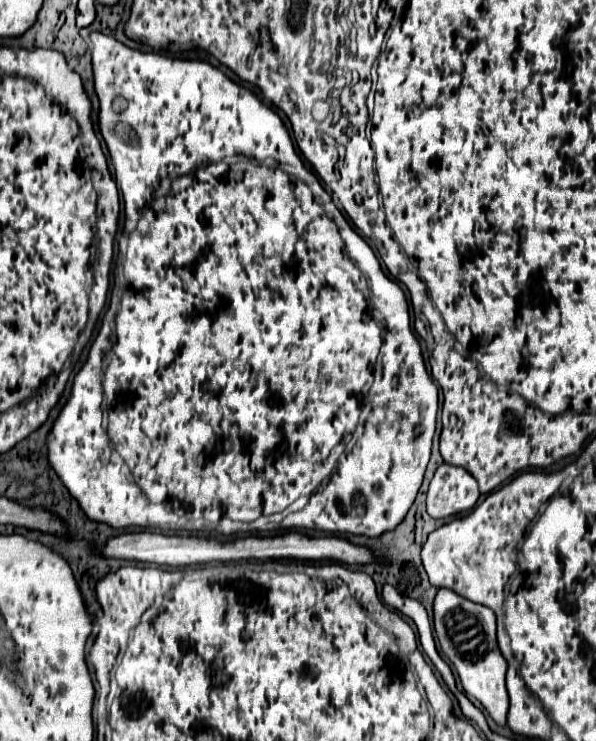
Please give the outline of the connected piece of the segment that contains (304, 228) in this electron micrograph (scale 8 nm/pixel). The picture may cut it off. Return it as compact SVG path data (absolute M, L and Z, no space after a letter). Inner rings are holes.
M91 32L91 44L95 92L101 102L99 128L113 158L115 180L125 200L125 216L137 216L137 224L135 232L129 236L127 260L123 264L129 286L121 296L121 310L113 326L113 336L107 336L105 340L107 332L103 330L93 342L85 366L73 380L71 398L63 406L49 434L49 462L57 476L69 488L71 496L77 498L87 518L105 522L113 528L151 526L163 530L181 528L192 533L195 529L203 529L228 537L249 533L251 520L281 512L297 498L309 496L303 510L285 516L280 524L273 524L264 531L309 528L331 534L363 534L371 538L393 530L405 518L419 492L423 472L430 460L431 440L437 422L437 385L425 370L421 346L411 330L409 304L403 290L383 274L371 246L335 207L318 178L304 167L281 118L251 90L235 84L207 62L169 58L153 52L143 54L101 32ZM269 158L275 160L275 168L261 166L261 162ZM165 178L173 178L171 192L159 196ZM379 350L381 380L375 382L373 366ZM103 392L105 402L109 404L109 428L103 428ZM113 448L121 454L125 466L115 466L111 460Z

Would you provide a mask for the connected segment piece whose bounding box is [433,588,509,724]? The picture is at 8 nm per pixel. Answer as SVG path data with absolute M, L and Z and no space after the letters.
M441 588L435 596L433 616L435 616L435 632L439 638L441 650L447 654L447 658L455 666L465 692L477 698L497 724L505 724L507 708L509 708L509 696L505 688L507 660L501 656L499 644L497 644L495 612L491 608L485 608L483 604L475 604L471 600L457 596L453 590Z

